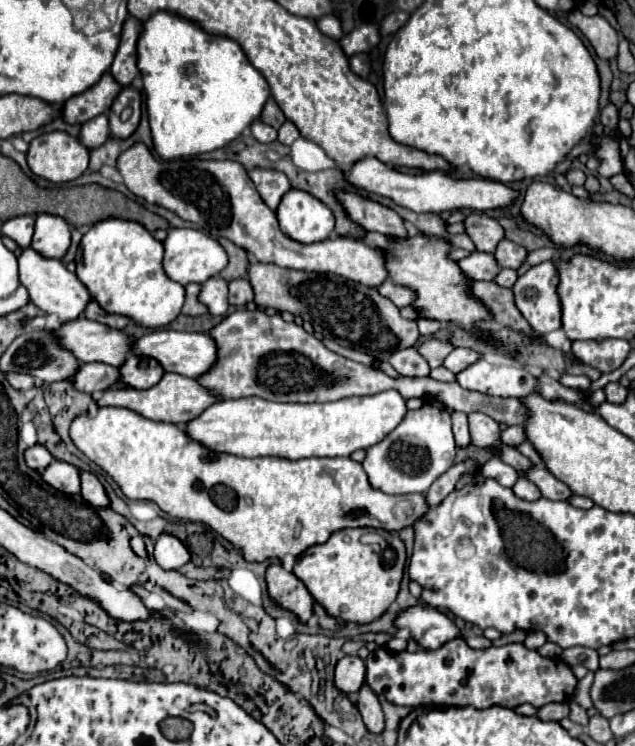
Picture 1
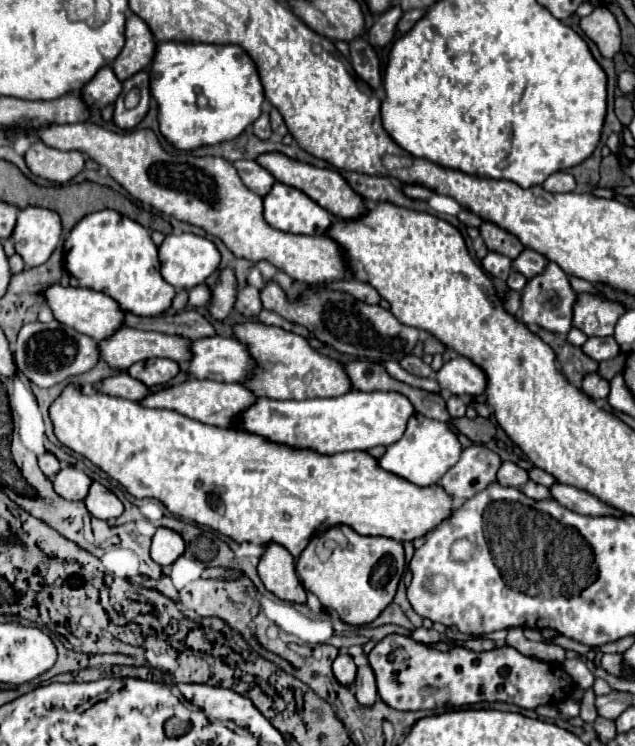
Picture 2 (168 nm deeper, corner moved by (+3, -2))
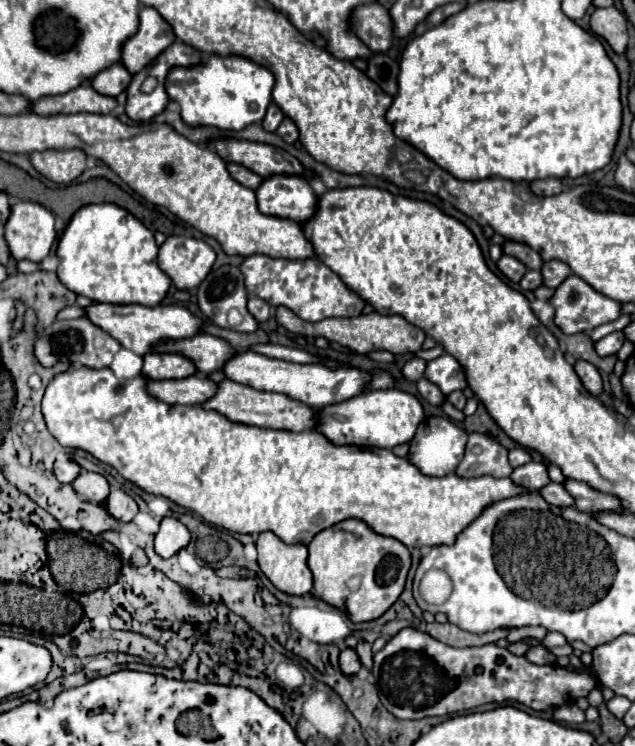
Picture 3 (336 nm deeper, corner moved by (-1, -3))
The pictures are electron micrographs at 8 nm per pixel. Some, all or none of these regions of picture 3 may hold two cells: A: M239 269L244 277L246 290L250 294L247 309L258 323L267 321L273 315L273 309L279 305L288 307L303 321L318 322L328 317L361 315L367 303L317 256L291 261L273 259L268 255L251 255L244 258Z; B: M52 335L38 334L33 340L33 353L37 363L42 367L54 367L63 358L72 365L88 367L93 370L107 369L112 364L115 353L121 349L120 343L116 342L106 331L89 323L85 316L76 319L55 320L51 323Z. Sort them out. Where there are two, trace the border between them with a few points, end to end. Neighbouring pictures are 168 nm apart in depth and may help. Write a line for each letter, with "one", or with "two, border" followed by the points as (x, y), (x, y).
A: two, border (250, 295), (257, 295), (262, 298), (272, 310)
B: one

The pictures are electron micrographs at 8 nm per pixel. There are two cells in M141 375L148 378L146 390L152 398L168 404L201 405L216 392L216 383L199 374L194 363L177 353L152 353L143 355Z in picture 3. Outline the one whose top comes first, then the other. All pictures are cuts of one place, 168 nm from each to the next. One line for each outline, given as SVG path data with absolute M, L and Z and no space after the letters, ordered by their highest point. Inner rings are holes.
M152 353L143 355L141 375L148 380L185 379L197 374L194 363L177 353Z
M204 374L185 379L148 380L146 390L152 398L168 404L201 405L216 392L216 383Z

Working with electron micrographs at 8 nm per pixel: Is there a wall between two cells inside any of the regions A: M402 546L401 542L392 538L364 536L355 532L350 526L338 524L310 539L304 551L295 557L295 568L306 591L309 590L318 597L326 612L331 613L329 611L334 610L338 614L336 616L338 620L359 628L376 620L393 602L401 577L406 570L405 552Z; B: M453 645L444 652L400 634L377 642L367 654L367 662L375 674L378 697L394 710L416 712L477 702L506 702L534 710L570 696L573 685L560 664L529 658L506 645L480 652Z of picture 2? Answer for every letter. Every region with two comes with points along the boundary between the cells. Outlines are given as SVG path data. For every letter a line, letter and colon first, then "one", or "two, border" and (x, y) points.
A: one
B: one

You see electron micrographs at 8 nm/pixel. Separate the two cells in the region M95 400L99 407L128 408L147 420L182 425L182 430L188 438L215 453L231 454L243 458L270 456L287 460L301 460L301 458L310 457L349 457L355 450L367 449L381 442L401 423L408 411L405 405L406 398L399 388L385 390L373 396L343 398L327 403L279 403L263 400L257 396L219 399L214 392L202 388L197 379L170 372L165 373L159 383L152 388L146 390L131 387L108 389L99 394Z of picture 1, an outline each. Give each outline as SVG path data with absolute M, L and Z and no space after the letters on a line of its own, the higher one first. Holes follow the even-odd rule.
M170 372L165 373L159 380L159 383L152 386L152 388L147 388L146 390L137 390L131 387L108 389L99 394L95 400L99 407L128 408L133 410L133 412L137 412L143 418L147 418L147 420L177 425L184 425L189 420L197 418L203 410L220 401L214 392L202 388L198 384L197 379L187 378L187 376L180 376Z
M399 388L327 403L279 403L257 396L220 399L182 425L182 430L207 450L243 458L349 457L355 450L381 442L395 429L408 411L405 401Z

